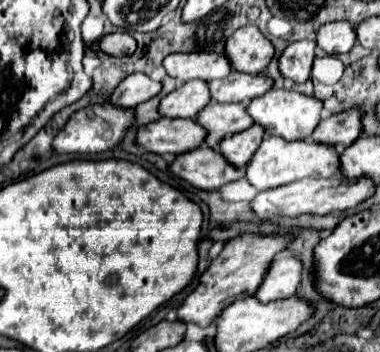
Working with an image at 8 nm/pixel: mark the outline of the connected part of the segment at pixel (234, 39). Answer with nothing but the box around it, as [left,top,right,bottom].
[224,25,274,73]

